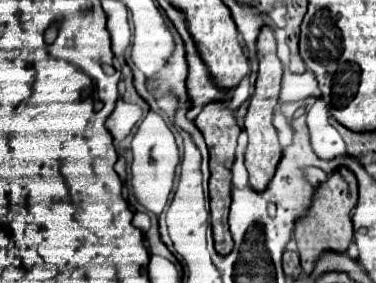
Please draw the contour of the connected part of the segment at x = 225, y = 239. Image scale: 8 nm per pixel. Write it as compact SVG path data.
M209 103L203 107L199 117L195 119L197 129L203 133L207 149L209 149L209 169L211 169L211 179L209 179L209 199L211 199L211 227L213 227L213 241L215 241L215 251L219 255L229 255L233 251L233 239L229 233L227 217L229 217L229 205L231 205L231 165L235 161L235 147L237 147L237 137L241 133L239 125L235 123L235 115L227 109L225 103Z

